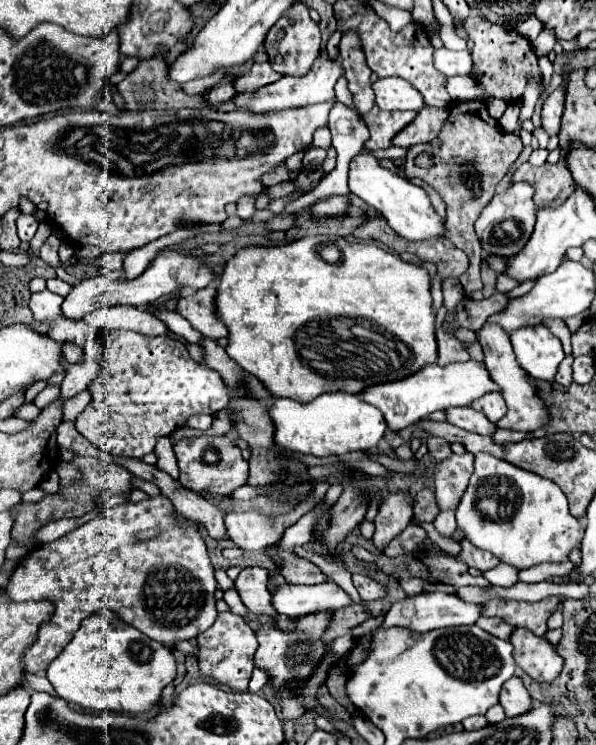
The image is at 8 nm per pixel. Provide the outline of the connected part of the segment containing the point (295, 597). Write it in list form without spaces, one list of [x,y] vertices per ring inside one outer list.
[[[333,581],[321,585],[291,585],[281,583],[271,595],[271,603],[277,613],[287,617],[307,615],[319,609],[341,609],[351,605],[349,595]]]

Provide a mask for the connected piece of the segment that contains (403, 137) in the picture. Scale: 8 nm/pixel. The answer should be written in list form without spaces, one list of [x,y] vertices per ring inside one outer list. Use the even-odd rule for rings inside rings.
[[[425,107],[421,113],[417,113],[415,121],[407,125],[407,129],[399,133],[399,137],[395,137],[395,145],[411,147],[417,143],[429,143],[439,135],[447,117],[449,117],[447,107]]]

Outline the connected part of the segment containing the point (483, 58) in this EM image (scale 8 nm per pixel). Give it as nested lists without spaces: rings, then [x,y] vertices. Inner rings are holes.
[[[471,15],[465,23],[457,23],[457,25],[463,25],[469,33],[469,39],[475,43],[473,59],[479,71],[475,75],[479,85],[489,93],[489,97],[499,97],[507,103],[517,103],[527,85],[527,77],[539,75],[539,65],[531,41],[521,37],[517,31],[511,33],[503,31],[503,25],[491,23],[481,15]]]

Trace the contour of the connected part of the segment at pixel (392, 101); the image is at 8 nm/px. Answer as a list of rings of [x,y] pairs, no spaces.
[[[377,79],[373,83],[377,105],[385,111],[421,111],[425,107],[423,95],[403,79]]]

